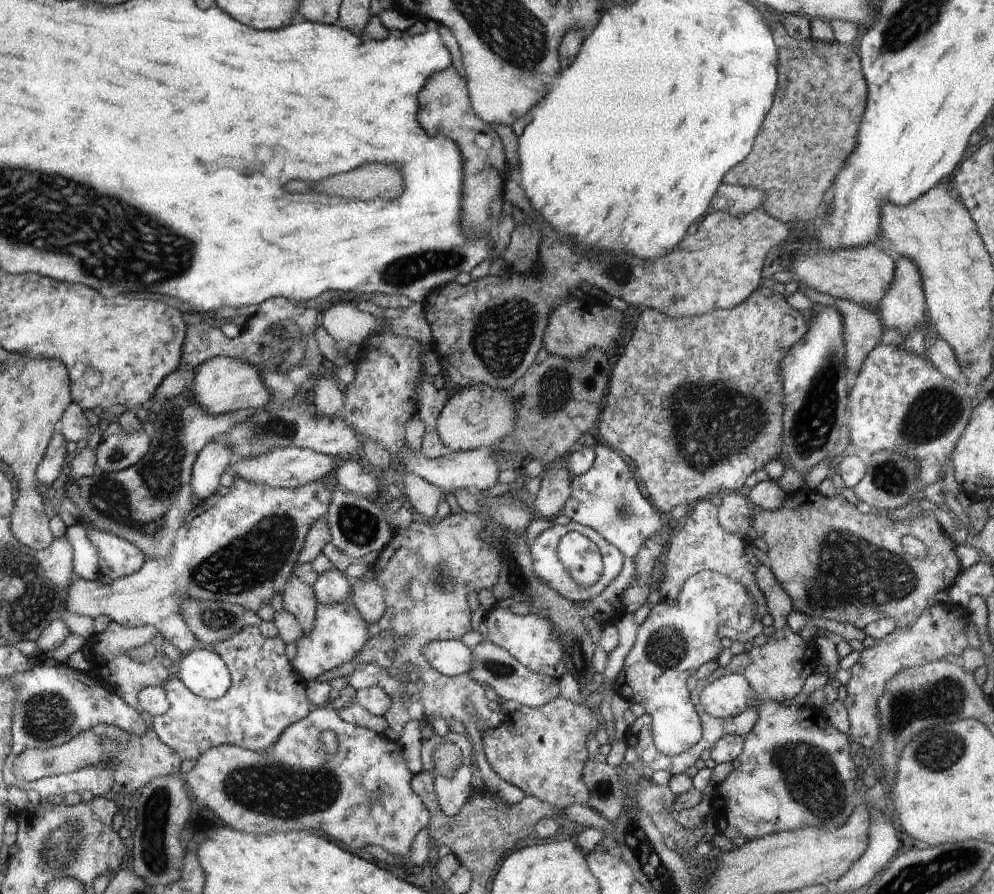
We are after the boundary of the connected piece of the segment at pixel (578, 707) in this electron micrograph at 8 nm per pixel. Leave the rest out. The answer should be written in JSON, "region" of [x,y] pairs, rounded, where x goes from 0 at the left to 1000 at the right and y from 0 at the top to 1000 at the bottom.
{"region":[[[606,771],[580,787],[567,780],[561,780],[547,790],[541,792],[525,789],[524,792],[517,796],[512,796],[510,802],[499,813],[493,817],[483,817],[483,826],[487,833],[487,843],[489,850],[493,853],[495,861],[513,877],[523,881],[529,890],[542,893],[549,899],[554,899],[561,906],[575,899],[590,900],[593,896],[592,880],[586,874],[586,859],[592,851],[592,840],[590,830],[592,823],[599,823],[604,805],[598,794],[606,787],[608,776]]]}

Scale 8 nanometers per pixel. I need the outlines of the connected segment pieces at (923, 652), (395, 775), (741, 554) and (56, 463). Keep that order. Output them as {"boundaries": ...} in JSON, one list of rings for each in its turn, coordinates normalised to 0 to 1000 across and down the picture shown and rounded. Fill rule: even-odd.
{"boundaries":[[[[941,673],[928,685],[920,700],[902,702],[899,707],[883,715],[878,724],[869,726],[863,732],[863,740],[855,747],[856,758],[850,766],[852,772],[849,791],[855,805],[855,829],[868,837],[877,837],[884,827],[885,805],[883,783],[891,772],[891,765],[909,747],[930,745],[956,732],[966,735],[975,724],[972,707],[978,695],[973,681],[960,676]]],[[[328,787],[314,791],[308,803],[287,814],[278,832],[270,839],[249,839],[235,832],[220,832],[209,838],[188,865],[187,879],[199,902],[209,904],[235,928],[249,933],[274,933],[294,928],[311,932],[304,926],[318,926],[354,949],[382,946],[404,960],[401,968],[409,973],[413,970],[410,953],[414,941],[424,928],[433,924],[433,911],[414,884],[415,870],[401,829],[390,828],[385,821],[348,808],[333,787]],[[326,817],[334,817],[340,823],[340,841],[336,846],[322,839],[322,823]]],[[[707,558],[699,563],[693,572],[690,579],[685,582],[684,587],[679,592],[673,601],[673,606],[669,606],[667,615],[667,626],[672,630],[672,634],[668,638],[668,649],[664,653],[663,673],[680,673],[688,651],[697,642],[707,638],[715,638],[722,640],[742,653],[746,653],[751,658],[751,662],[759,669],[761,673],[761,687],[759,687],[759,698],[753,705],[743,707],[734,701],[734,698],[725,699],[723,701],[723,711],[725,715],[732,714],[740,718],[757,718],[760,711],[769,706],[767,691],[773,687],[773,678],[769,671],[767,660],[763,660],[761,653],[761,638],[763,638],[763,626],[759,621],[759,610],[755,604],[744,602],[729,594],[721,578],[721,566],[714,562],[714,558]]],[[[55,481],[46,502],[46,508],[44,508],[40,521],[36,523],[36,535],[38,535],[39,541],[51,543],[64,526],[68,525],[65,517],[68,506],[66,497],[64,488]]]]}

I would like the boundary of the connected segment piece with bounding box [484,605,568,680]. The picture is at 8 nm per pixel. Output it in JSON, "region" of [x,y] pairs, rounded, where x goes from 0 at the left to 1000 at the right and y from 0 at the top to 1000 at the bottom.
{"region":[[[497,677],[489,685],[487,695],[491,700],[491,710],[488,715],[509,727],[515,736],[537,754],[549,755],[562,761],[571,752],[569,743],[567,743],[568,725],[563,723],[563,716],[559,714],[559,705],[547,689],[517,687],[512,680],[507,681]]]}

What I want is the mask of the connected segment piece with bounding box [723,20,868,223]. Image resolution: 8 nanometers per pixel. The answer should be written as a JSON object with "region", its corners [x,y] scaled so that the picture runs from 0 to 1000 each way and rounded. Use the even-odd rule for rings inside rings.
{"region":[[[773,22],[773,31],[777,35],[781,56],[783,56],[782,98],[780,101],[777,121],[773,124],[763,150],[759,157],[759,168],[746,181],[736,187],[728,196],[728,206],[744,207],[747,209],[763,210],[769,215],[770,236],[788,249],[799,246],[815,246],[824,242],[829,221],[835,213],[837,201],[845,192],[845,186],[853,179],[861,163],[861,150],[865,132],[871,123],[872,92],[869,87],[864,63],[858,56],[858,50],[851,48],[825,47],[819,43],[801,45],[789,36],[789,31]],[[769,174],[779,174],[779,195],[769,192],[765,183]]]}

